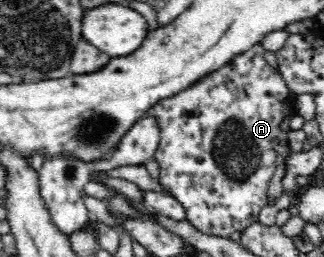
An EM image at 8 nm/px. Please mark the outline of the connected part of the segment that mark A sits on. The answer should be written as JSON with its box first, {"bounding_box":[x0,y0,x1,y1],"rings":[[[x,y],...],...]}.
{"bounding_box":[149,45,294,238],"rings":[[[257,45],[225,66],[209,73],[176,96],[161,100],[149,114],[159,121],[161,140],[153,160],[159,166],[158,182],[166,194],[176,198],[186,210],[186,220],[197,231],[226,238],[257,222],[261,208],[268,204],[269,183],[280,162],[292,154],[287,134],[293,111],[294,94],[287,88],[278,69],[272,68],[263,56],[266,50]]]}

